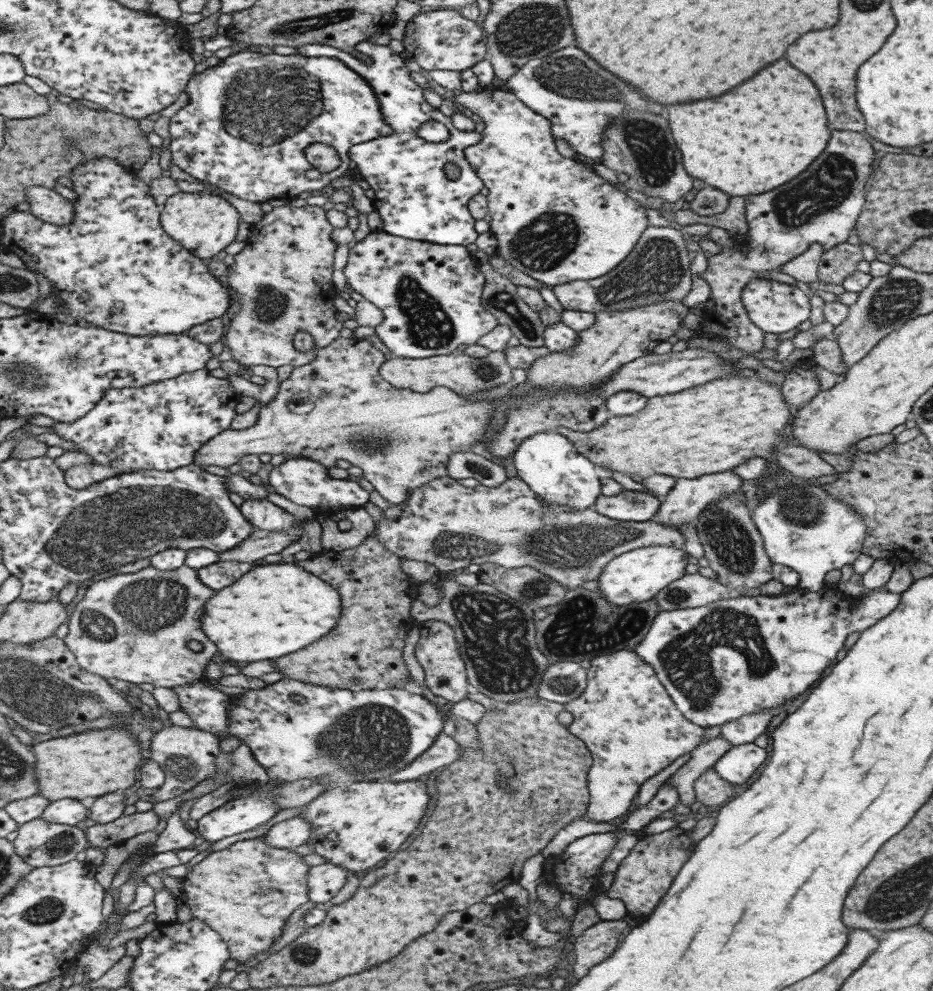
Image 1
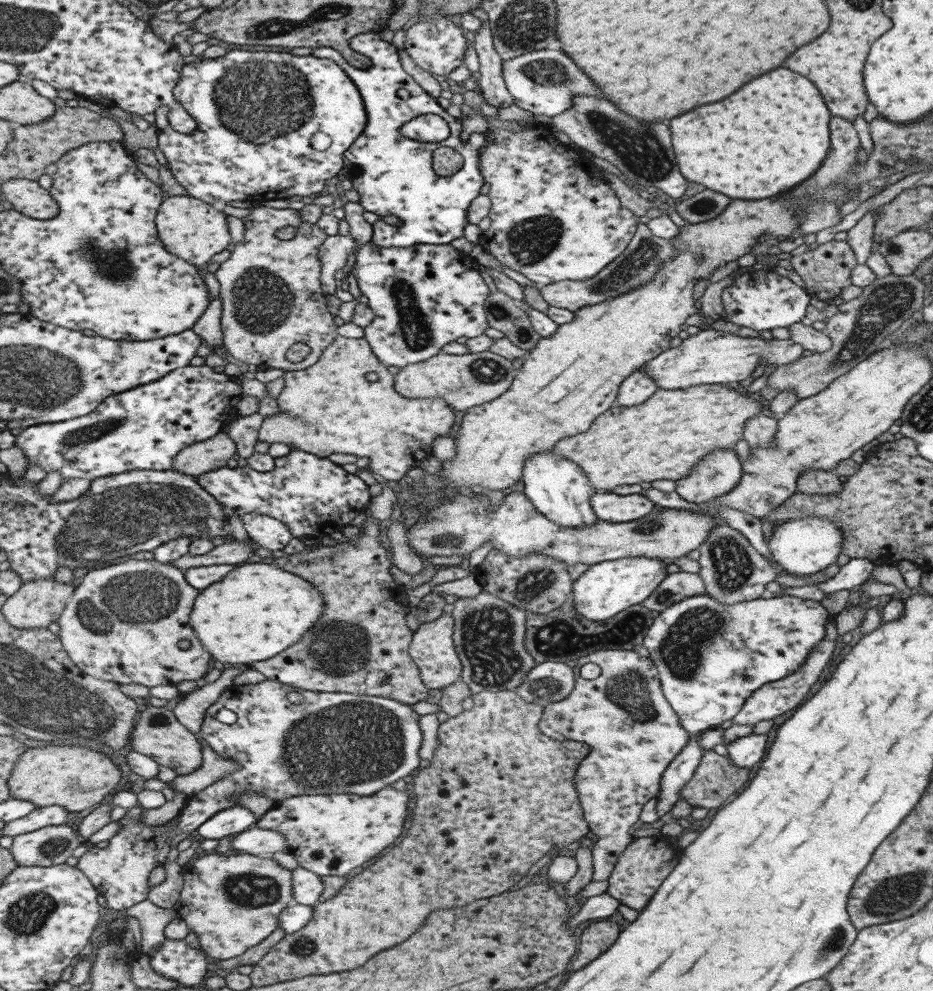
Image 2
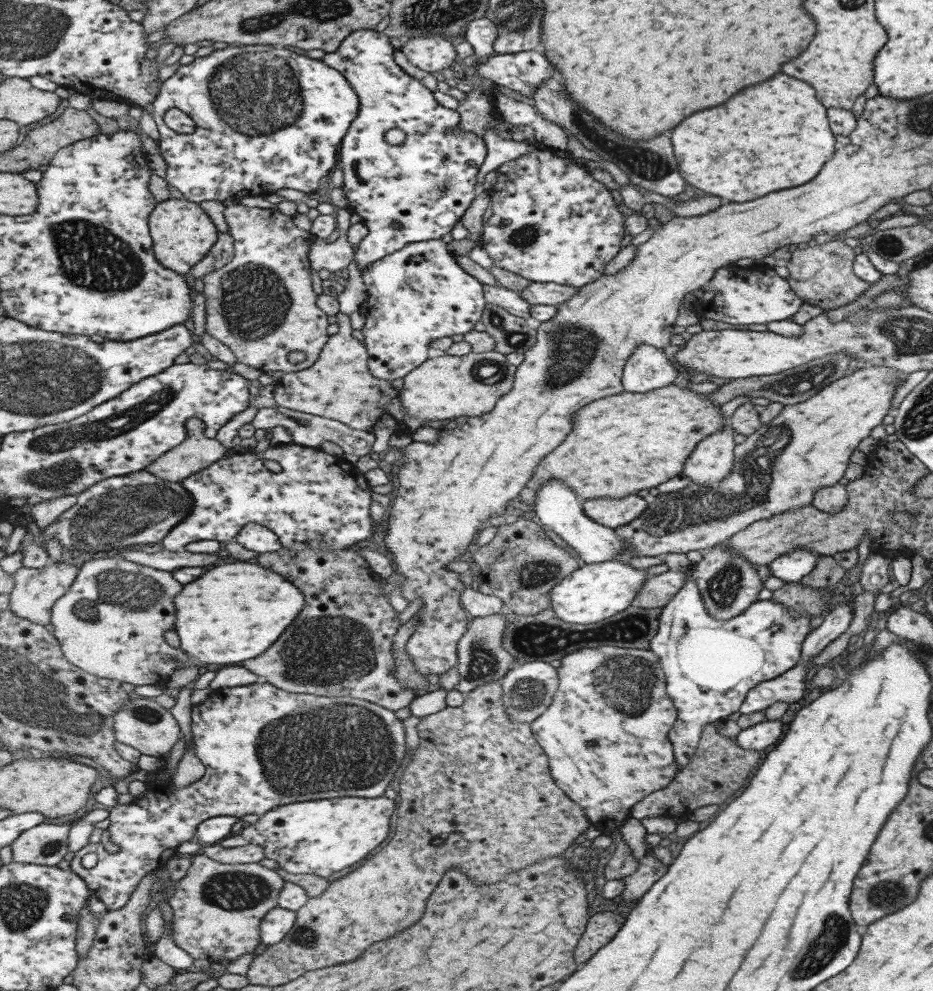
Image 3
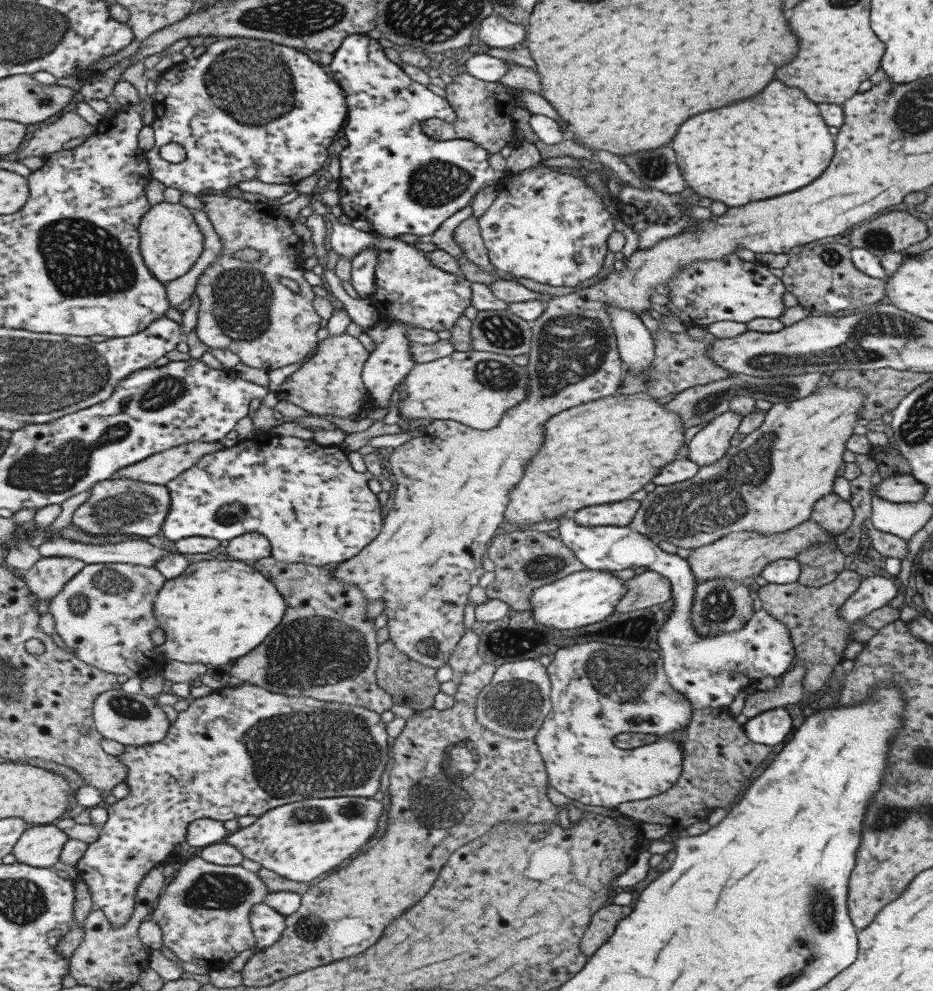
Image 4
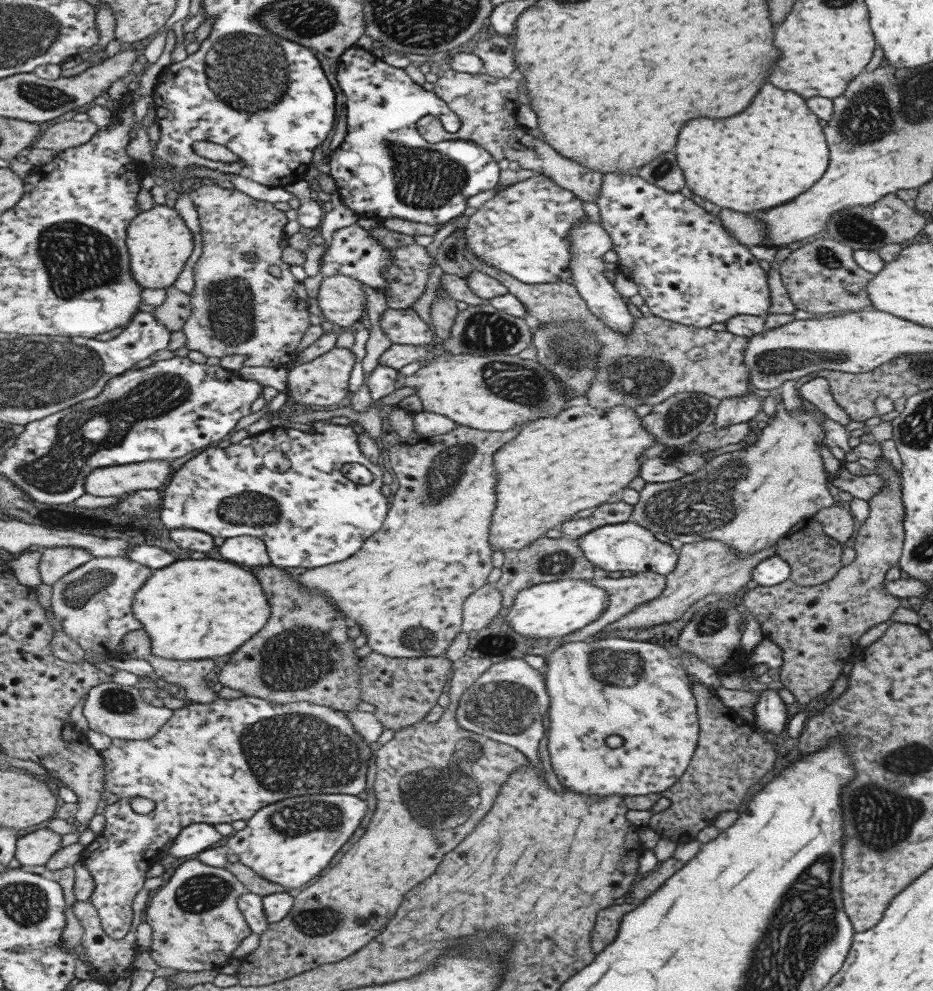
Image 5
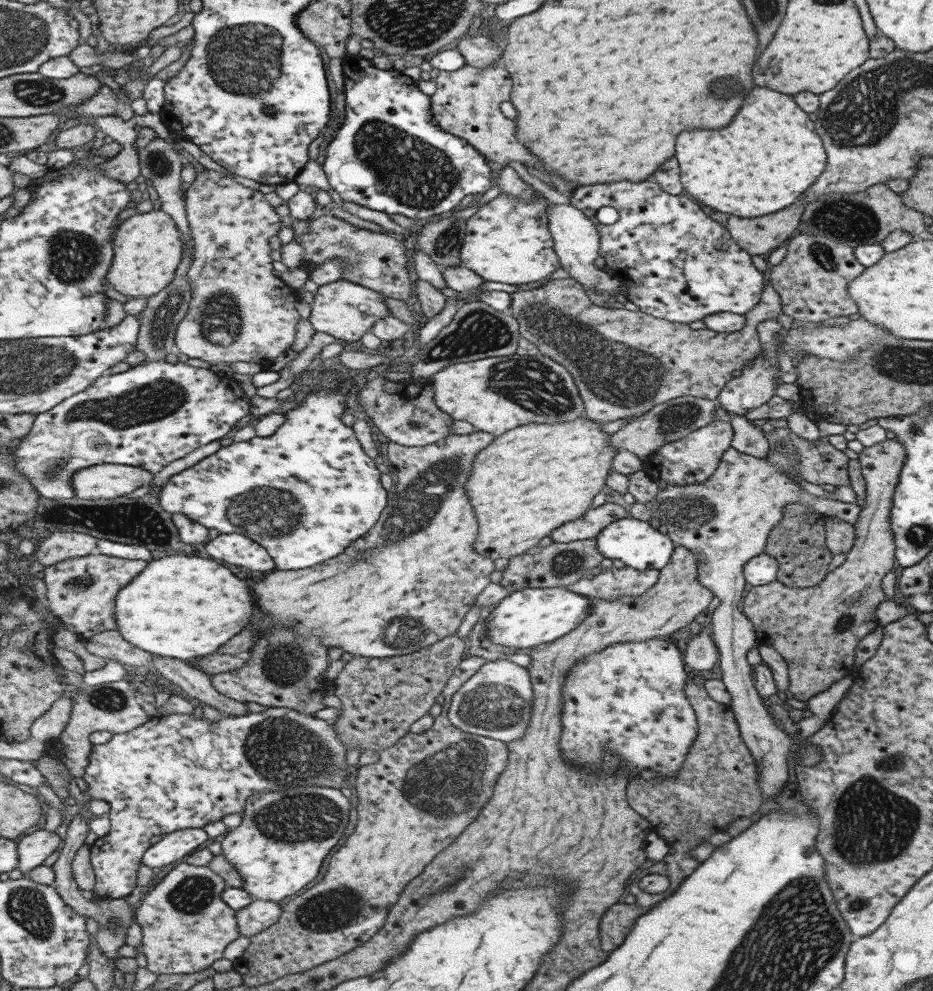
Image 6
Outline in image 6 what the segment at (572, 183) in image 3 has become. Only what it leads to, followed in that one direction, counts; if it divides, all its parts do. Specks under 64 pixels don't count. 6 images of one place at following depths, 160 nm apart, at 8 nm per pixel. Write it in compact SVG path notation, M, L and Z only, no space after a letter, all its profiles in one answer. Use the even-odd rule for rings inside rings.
M533 190L533 193L531 193L531 199L529 199L529 201L519 201L519 199L511 197L511 195L500 193L496 198L493 198L493 200L487 202L487 204L480 206L478 210L466 220L464 239L458 254L460 264L469 270L472 270L483 280L489 280L489 282L503 282L503 284L527 284L528 282L535 282L536 280L541 280L545 277L547 278L551 272L560 267L555 250L552 248L553 243L551 235L547 230L548 216L546 216L546 210L548 209L549 205L551 205L551 203L544 199L542 195Z

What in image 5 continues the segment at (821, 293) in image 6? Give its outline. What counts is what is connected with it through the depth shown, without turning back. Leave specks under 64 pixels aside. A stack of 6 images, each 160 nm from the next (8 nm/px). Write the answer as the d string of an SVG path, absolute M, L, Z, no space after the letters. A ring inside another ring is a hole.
M815 239L812 242L801 245L791 251L779 264L778 273L780 281L788 292L791 304L797 310L810 312L811 314L843 314L868 308L868 299L865 287L866 282L871 280L872 274L863 270L852 257L852 251L848 246L835 242L833 239Z

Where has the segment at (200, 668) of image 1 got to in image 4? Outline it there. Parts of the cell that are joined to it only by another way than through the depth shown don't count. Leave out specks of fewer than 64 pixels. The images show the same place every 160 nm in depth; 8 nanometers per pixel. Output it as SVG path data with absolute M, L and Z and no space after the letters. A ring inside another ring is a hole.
M86 564L86 568L52 600L50 613L55 620L55 632L68 648L73 648L75 656L90 664L91 668L125 675L129 679L144 679L149 674L161 672L161 666L169 658L161 654L160 660L159 654L154 651L158 646L151 640L151 632L159 627L155 602L165 580L167 578L156 567L135 564Z

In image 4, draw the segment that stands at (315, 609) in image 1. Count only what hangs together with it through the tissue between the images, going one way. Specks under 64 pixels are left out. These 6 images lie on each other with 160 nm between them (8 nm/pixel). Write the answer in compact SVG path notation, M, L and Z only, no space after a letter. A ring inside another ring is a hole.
M205 560L205 562L195 562L195 564L191 564L191 568L185 570L185 576L179 576L177 580L175 580L175 578L173 578L173 580L167 580L165 588L159 590L157 602L155 602L155 615L157 615L158 626L166 635L166 641L154 650L156 654L159 654L160 660L162 654L162 656L166 656L169 659L189 664L201 663L204 665L212 664L221 666L221 664L229 664L229 662L237 660L237 658L241 658L241 656L245 656L245 654L249 654L253 648L257 648L257 646L281 624L281 618L285 616L285 612L287 612L287 608L289 608L289 603L285 604L287 599L281 596L282 593L277 590L277 586L273 584L273 581L269 582L269 580L270 578L259 574L255 568L251 568L251 566L247 566L245 562L239 562L239 560Z

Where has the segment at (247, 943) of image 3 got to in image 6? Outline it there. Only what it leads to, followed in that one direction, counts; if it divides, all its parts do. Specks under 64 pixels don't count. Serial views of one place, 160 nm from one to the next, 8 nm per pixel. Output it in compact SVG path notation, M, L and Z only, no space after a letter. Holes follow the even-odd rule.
M182 862L146 893L137 905L136 923L142 928L144 939L141 952L146 956L147 967L152 973L156 975L198 973L211 968L213 962L223 958L225 948L241 935L238 911L231 908L222 897L227 887L229 886L226 880L214 869Z

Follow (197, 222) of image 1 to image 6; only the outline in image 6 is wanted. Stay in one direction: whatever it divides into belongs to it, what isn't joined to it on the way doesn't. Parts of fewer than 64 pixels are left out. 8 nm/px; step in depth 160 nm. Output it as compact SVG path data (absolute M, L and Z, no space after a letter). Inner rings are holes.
M163 210L137 213L122 221L114 236L115 256L106 279L128 299L151 298L174 282L184 257L184 241L176 220Z

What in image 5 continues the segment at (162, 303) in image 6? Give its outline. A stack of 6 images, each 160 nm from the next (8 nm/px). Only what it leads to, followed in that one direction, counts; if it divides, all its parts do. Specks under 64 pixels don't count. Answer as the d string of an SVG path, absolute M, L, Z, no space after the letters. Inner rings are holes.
M175 286L167 287L165 302L153 313L172 332L183 330L192 315L192 296Z

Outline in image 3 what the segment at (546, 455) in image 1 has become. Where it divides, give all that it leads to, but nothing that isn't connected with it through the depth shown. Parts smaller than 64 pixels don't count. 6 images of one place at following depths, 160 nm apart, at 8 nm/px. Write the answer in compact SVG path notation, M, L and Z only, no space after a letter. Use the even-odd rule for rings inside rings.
M548 480L540 486L534 502L535 516L546 529L553 530L563 542L573 549L584 565L603 563L606 560L626 560L623 554L625 541L621 540L612 528L587 518L583 514L581 503L574 492L565 486L562 480Z

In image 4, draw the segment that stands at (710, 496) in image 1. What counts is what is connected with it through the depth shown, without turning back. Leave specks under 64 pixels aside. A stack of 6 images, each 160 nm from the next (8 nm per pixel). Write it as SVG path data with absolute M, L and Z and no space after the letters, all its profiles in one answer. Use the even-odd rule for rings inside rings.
M731 410L716 415L690 438L685 458L692 460L698 467L719 460L730 447L729 439L736 432L741 419L740 414Z

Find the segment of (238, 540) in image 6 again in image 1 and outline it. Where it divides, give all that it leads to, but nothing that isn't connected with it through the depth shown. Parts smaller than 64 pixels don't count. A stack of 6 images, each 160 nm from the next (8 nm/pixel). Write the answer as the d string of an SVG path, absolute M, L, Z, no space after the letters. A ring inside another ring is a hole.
M250 498L241 504L240 509L251 521L251 524L261 530L276 530L289 532L296 526L298 519L287 510L275 506L266 498Z

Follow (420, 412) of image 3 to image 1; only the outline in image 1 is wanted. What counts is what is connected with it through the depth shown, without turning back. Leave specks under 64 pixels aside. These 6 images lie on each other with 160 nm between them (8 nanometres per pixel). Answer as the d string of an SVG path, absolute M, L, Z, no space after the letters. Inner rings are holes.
M502 350L491 351L483 358L471 358L460 352L428 356L423 359L392 357L382 363L379 372L381 372L382 379L394 385L395 388L423 393L431 390L433 387L442 386L463 398L467 398L467 396L471 396L475 392L481 392L481 390L512 382L511 369L505 362Z

